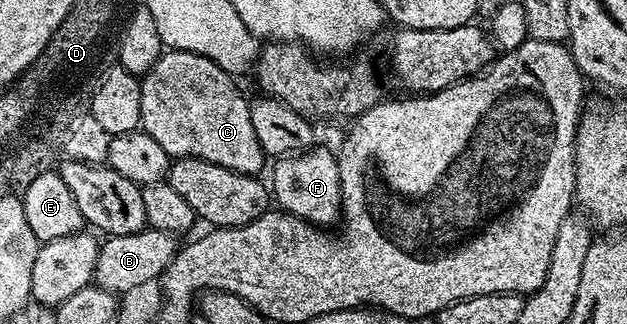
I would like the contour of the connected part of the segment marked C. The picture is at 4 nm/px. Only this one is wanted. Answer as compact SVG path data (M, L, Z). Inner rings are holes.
M167 50L160 54L158 60L142 75L141 88L141 120L140 127L172 158L200 158L209 160L209 164L221 164L221 168L229 168L242 174L260 173L265 155L257 144L257 134L253 132L251 119L251 102L243 99L234 77L217 68L213 60L205 56L197 56L197 52L184 50Z

